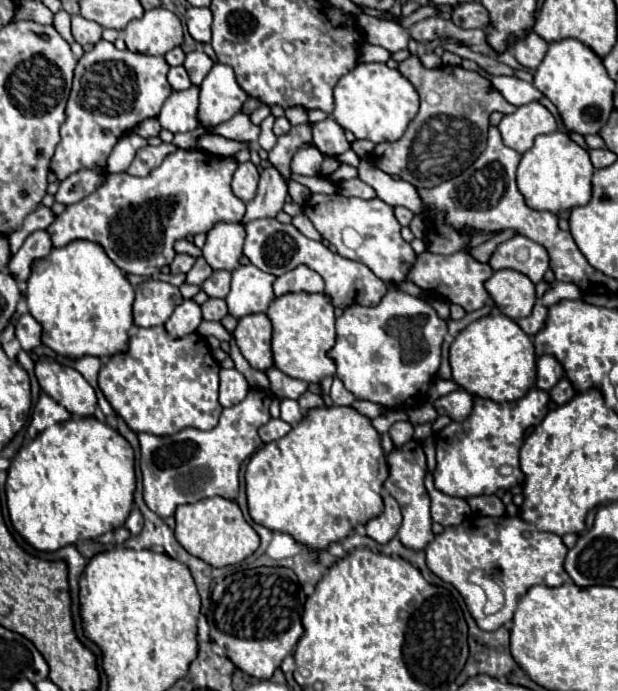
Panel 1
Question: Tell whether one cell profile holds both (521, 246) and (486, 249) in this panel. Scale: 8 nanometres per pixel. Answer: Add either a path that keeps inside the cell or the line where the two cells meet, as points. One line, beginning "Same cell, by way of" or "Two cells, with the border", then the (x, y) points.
Two cells, with the border (489, 264), (495, 249), (516, 234)

